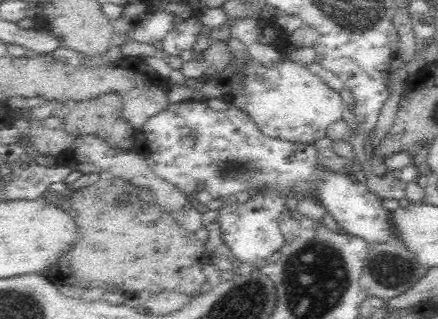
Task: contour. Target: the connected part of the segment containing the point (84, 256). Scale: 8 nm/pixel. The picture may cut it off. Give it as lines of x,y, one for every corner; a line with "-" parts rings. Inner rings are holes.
102,176
95,183
87,187
82,187
82,189
78,189
73,193
71,200
64,200
63,198
57,199
57,203
62,206
73,217
76,224
78,224
78,228
80,228
80,239
78,239
78,243
74,245
74,249
70,249
67,253
64,253
62,257
59,258
59,263
55,271
60,271
60,273
54,273
56,280
62,287
73,287
73,288
85,288
89,289
92,287
102,288
104,292
114,292
120,293
127,297
131,297
139,291
145,290
149,292
163,292
166,290
172,290
184,295
188,295
190,297
194,297
199,294
201,285
208,282
208,274
204,272
204,267
206,263
209,261
208,256
209,252
206,250
206,246
204,246
205,242
198,239
193,231
189,229
184,229
180,224
176,223
172,214
166,210
166,208
160,204
158,201
154,203
145,203
140,200
138,196
139,187
130,182
130,180
126,178
121,178
118,176
112,177
109,179
108,177
-
122,190
128,190
131,195
134,197
132,204
128,205
128,207
124,207
124,209
114,209
111,206
111,201
113,197

